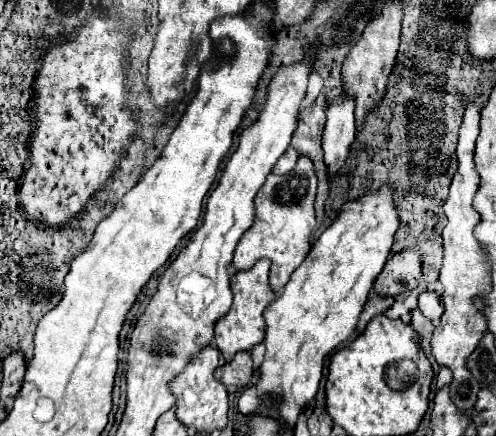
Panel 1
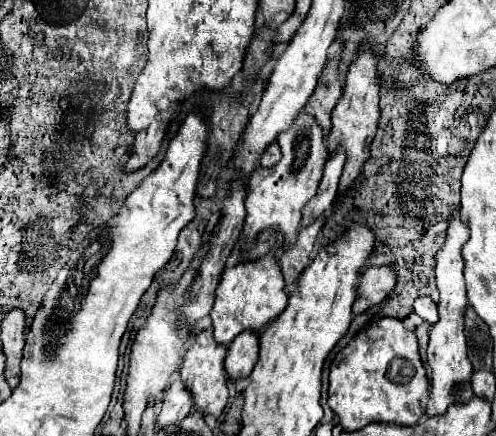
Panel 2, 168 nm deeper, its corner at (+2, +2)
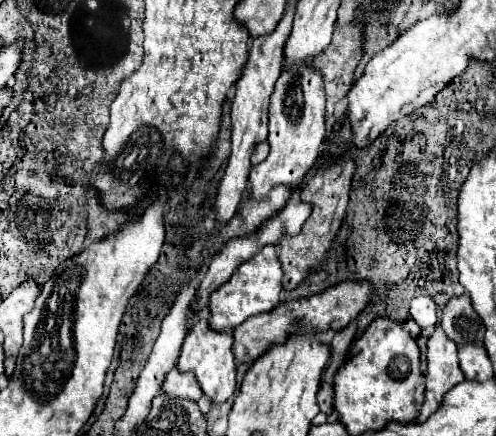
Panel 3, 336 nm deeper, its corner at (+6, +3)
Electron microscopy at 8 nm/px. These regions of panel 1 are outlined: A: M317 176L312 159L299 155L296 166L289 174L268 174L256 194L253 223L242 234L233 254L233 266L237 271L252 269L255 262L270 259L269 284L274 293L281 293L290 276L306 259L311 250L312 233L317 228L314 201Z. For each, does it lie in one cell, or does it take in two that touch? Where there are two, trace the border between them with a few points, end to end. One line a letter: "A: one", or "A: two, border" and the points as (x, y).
A: one

